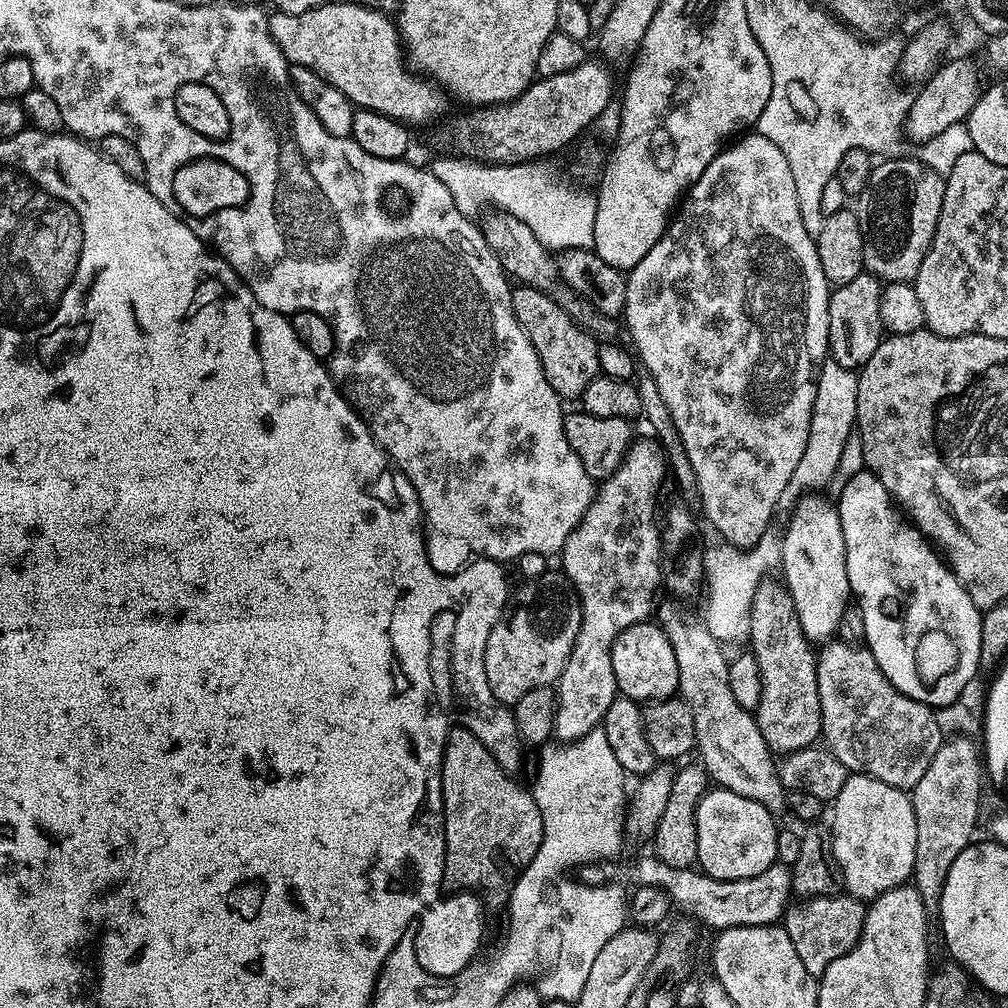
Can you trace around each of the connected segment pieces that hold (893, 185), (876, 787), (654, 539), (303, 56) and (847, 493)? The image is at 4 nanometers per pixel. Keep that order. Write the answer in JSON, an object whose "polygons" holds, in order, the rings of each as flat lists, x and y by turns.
{"polygons":[[[918,158,884,160,873,167,869,184,858,197,860,208,855,209,862,230,864,266,873,276,884,282,915,281,918,270,922,266,922,258,926,258,932,245,938,226,938,214,942,214,944,181,945,177,941,173,935,172,933,168,927,168]],[[852,774,831,808,832,849,847,895,871,902,886,890,911,881,918,826,914,822,911,795,905,789,886,786,886,782,873,776]],[[637,439,613,473,595,489,583,518,563,546,562,570,580,595,584,617,558,681,554,732,561,741,576,740,603,721,610,702,618,695,612,665,614,642,622,630,645,623,657,607,656,591,662,588,662,528,658,520,656,524,656,495,664,476,666,480,666,453,660,441]],[[326,2,314,10,306,10,306,14,301,16,273,11,268,16,268,33,288,59,289,65,297,64,314,70,314,74,330,82,330,86,342,90,342,94,346,94,346,98,351,100,356,108,369,108,408,126,422,124,426,120,435,121,437,119,435,116,444,108,445,97,427,79,410,71,395,23,377,9,364,8,359,2,352,4]],[[873,472,854,474,846,486,839,489,838,507,844,531,846,574,850,578,852,596,858,601,862,618,866,618,864,644,874,654,874,662,886,678,902,694,918,702,943,709,960,699,963,687,978,676,981,609,974,606,970,594,958,582,941,553,906,519,905,513,893,503,892,495]]]}

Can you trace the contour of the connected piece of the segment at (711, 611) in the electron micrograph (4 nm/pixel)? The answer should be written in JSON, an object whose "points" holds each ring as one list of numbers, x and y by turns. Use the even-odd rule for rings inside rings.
{"points":[[761,542,755,548,741,550,731,546,720,546,724,548,709,547,704,553,704,582,706,585,706,596,708,592,708,605,704,608,704,616,702,615,702,623,710,630,710,634,714,634,714,638,721,642,727,640,744,640,749,639,748,631,750,630,750,614,752,613,752,603,754,602,754,594,756,587,765,577,768,567,778,560,778,548,774,543]]}

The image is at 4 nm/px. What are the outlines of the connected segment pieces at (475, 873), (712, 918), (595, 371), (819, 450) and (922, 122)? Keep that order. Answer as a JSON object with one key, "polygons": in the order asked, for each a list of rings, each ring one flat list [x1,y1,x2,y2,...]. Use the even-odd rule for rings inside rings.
{"polygons":[[[463,726,449,727,448,736,444,739,444,761,440,771,440,781,442,782,442,798,444,799,444,883,443,887,448,890,459,890,461,892,471,892,480,900,485,909,501,908,507,905,512,899,512,891,516,885,516,879,520,877,524,867,527,866,538,854,538,846,542,842,544,827,542,826,542,814,536,805,536,799,532,797,531,791,527,787,522,788,515,784,513,777,504,772,502,766,494,760,494,757,486,746,475,737,470,729]],[[649,858,637,866,636,876,640,884,654,884,666,890,673,905,680,907,681,904,689,908,697,921,705,920,715,930,740,928,744,924,776,924,789,907,788,896,793,895,792,869,779,862,762,870,762,874,754,874,754,878,719,880,705,876,703,871,695,867,675,868,666,866,666,862,661,860]],[[516,286,512,288,512,305,514,314,526,330,526,338,534,346,538,358,542,362,542,370,546,374,546,382,561,398,568,396,583,397,586,386,596,376,601,375,598,362,598,340,593,333,570,318,562,305,557,304,552,297,536,288]],[[830,358,825,359,823,366,820,368,820,377,816,379,816,397,814,398,814,410,810,418,810,434,806,442,806,454,802,454,802,462,794,470,794,474,788,483,789,489,804,488,800,490,820,490,825,486,831,485,834,470,838,468,838,458,842,454,842,446,846,444,849,437,854,432,854,423,856,421,856,407,858,406,858,382,856,381,857,373,846,366,838,366]],[[967,58,941,63,924,80,929,79,921,86,920,93,914,98,911,97,904,128,916,139,916,142,929,140,931,136,937,136,942,130,967,121,970,110,974,110,982,91,980,72,976,69,974,61,976,60]]]}

